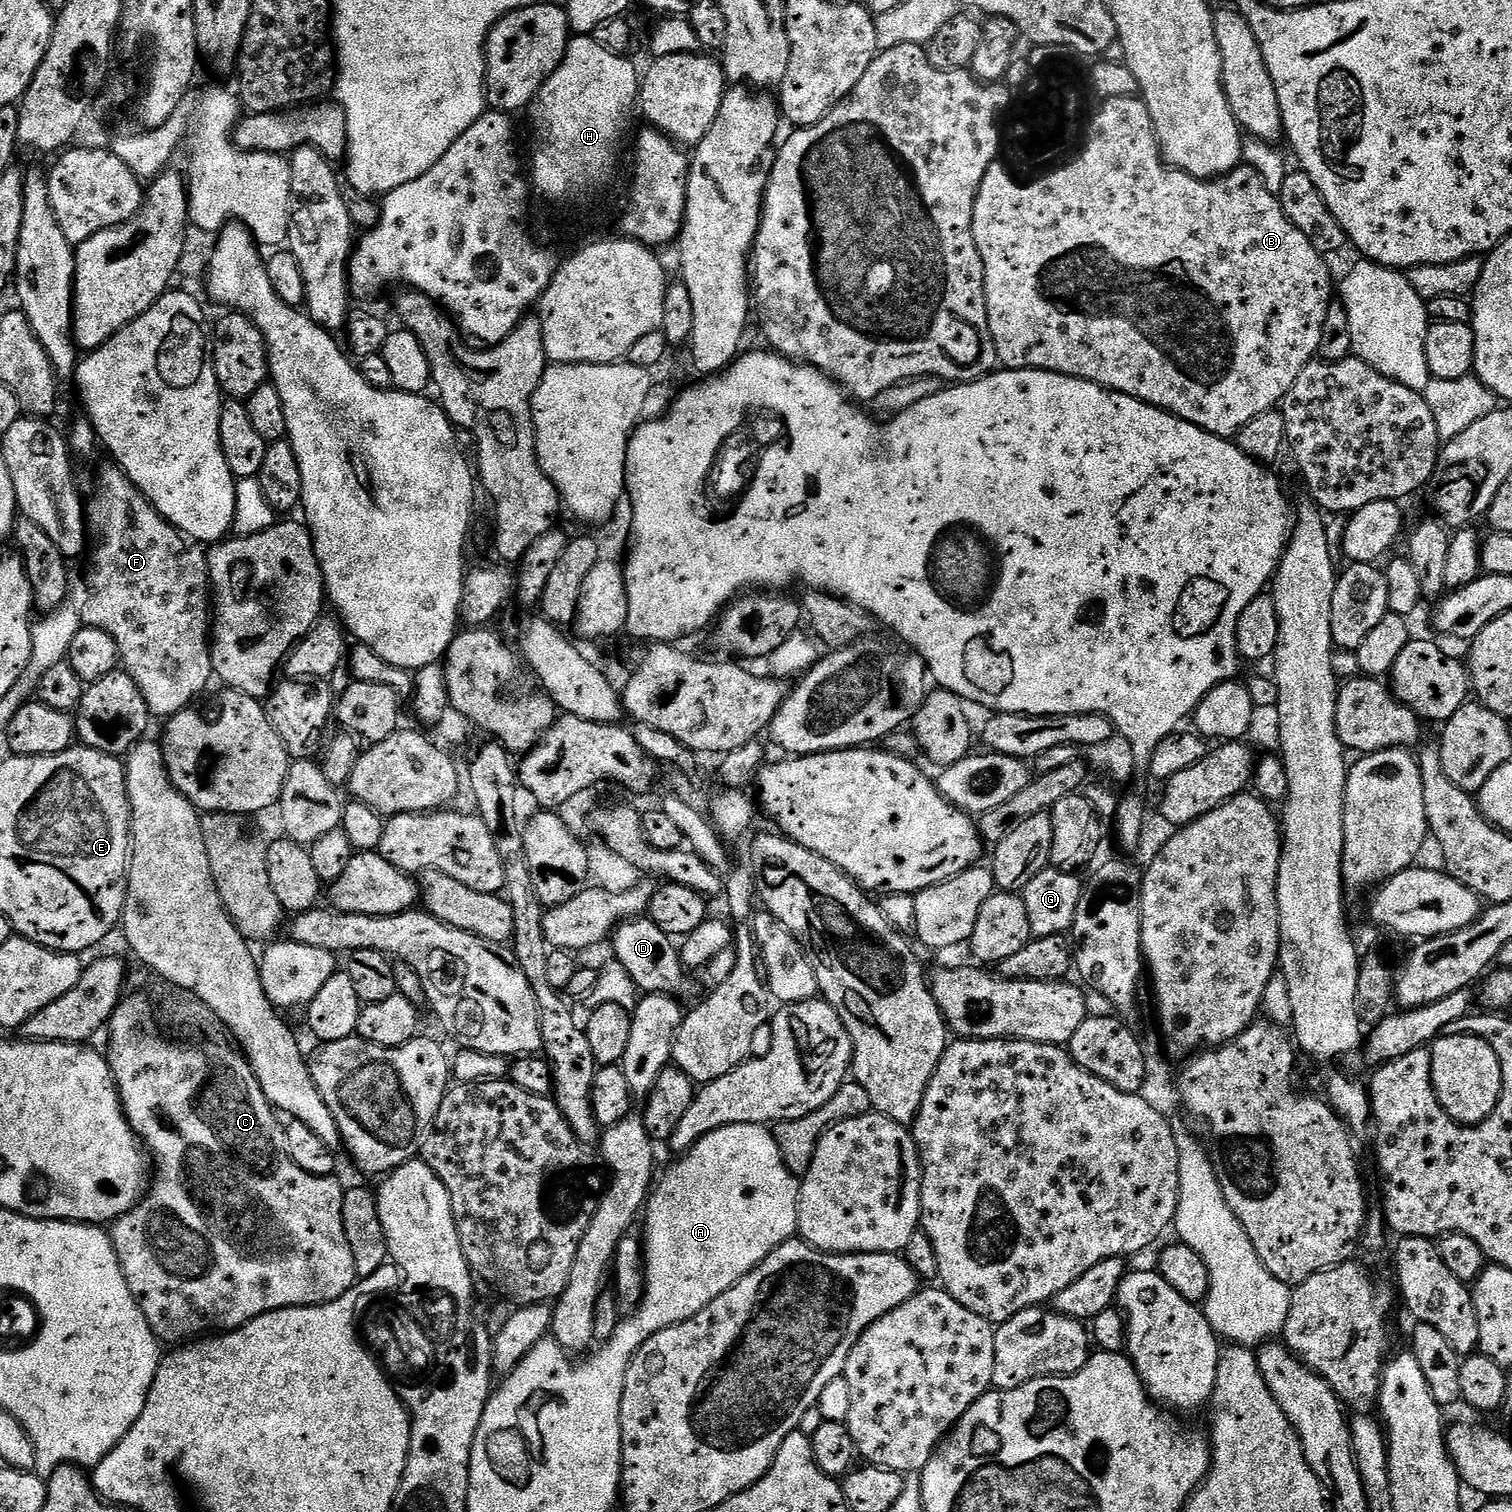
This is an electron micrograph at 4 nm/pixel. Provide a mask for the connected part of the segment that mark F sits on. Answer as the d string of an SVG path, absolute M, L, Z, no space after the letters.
M108 462L108 465L96 476L96 489L92 497L86 500L86 532L90 537L90 551L88 556L88 573L84 576L84 584L88 587L88 593L80 600L78 607L78 619L81 625L98 630L106 630L110 638L114 638L114 646L118 646L120 655L119 663L123 671L134 678L134 686L142 694L149 713L153 717L161 716L167 718L180 712L183 708L189 707L191 696L196 696L211 680L214 680L212 670L212 649L210 647L210 581L208 578L208 557L203 543L197 542L191 536L186 536L165 520L163 514L156 509L141 492L136 489L134 482L115 463Z

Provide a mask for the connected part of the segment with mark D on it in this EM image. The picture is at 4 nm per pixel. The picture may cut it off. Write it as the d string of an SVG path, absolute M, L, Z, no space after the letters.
M646 916L632 917L617 925L610 938L613 957L635 982L637 989L647 995L670 995L685 998L694 990L688 980L688 970L680 957L679 947L674 946L673 937L668 936L654 921Z

